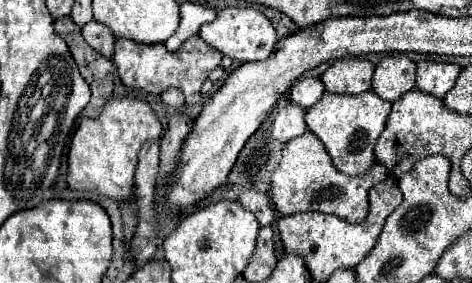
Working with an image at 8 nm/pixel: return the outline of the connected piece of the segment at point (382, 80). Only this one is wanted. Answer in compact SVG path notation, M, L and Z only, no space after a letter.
M384 56L372 76L372 92L382 100L396 102L414 88L416 64L406 56Z

